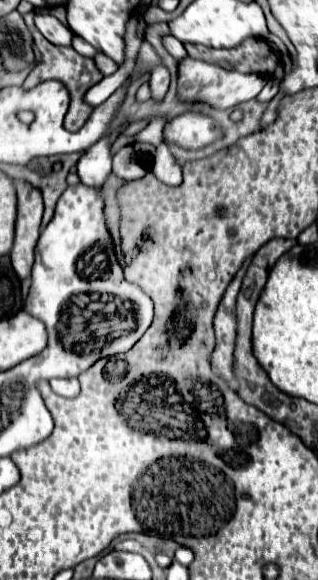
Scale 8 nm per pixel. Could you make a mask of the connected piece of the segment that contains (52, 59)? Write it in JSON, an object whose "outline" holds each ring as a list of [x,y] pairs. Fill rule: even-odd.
{"outline":[[[37,29],[33,31],[33,39],[35,39],[35,45],[37,45],[39,53],[41,53],[41,63],[37,63],[37,67],[29,73],[29,77],[23,83],[23,89],[29,91],[29,89],[33,89],[35,85],[39,85],[43,81],[59,79],[69,89],[69,93],[71,93],[71,107],[67,111],[67,129],[69,131],[77,131],[83,125],[83,115],[85,113],[89,115],[89,105],[83,103],[83,97],[89,91],[89,87],[93,87],[97,81],[103,79],[103,73],[97,69],[93,59],[79,55],[73,47],[61,47],[61,45],[49,43]]]}

